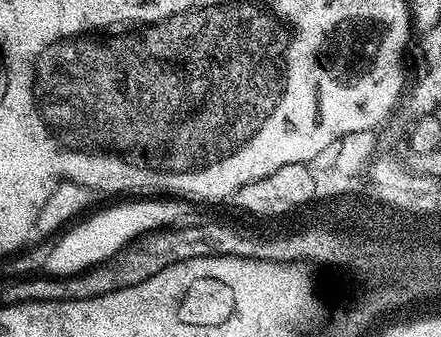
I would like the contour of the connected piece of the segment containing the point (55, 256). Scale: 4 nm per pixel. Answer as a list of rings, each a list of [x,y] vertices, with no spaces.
[[[147,197],[128,201],[131,202],[113,205],[97,213],[92,212],[68,226],[55,239],[57,241],[51,249],[46,250],[43,258],[44,272],[52,277],[71,277],[111,258],[129,242],[146,233],[158,229],[203,226],[211,219],[208,211],[210,208],[206,204],[188,201],[186,198]]]

